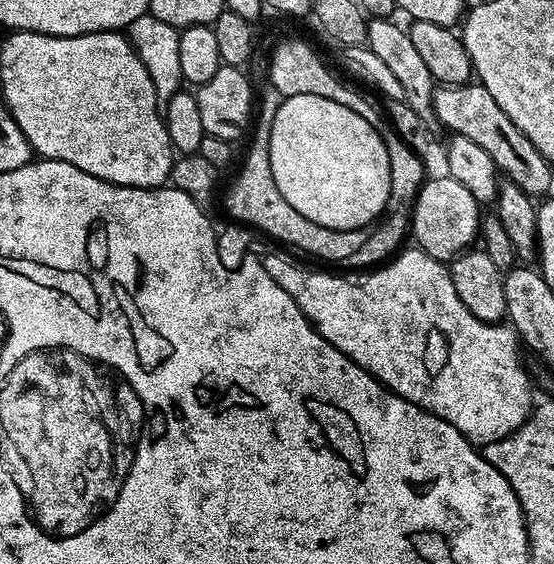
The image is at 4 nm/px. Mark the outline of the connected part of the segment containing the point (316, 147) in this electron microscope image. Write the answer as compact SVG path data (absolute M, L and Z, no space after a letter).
M289 95L282 102L271 119L271 132L266 136L273 181L281 197L285 197L301 217L309 217L309 221L317 221L317 225L325 225L325 229L351 233L358 227L370 228L391 202L389 153L373 125L353 113L353 109L325 97Z

